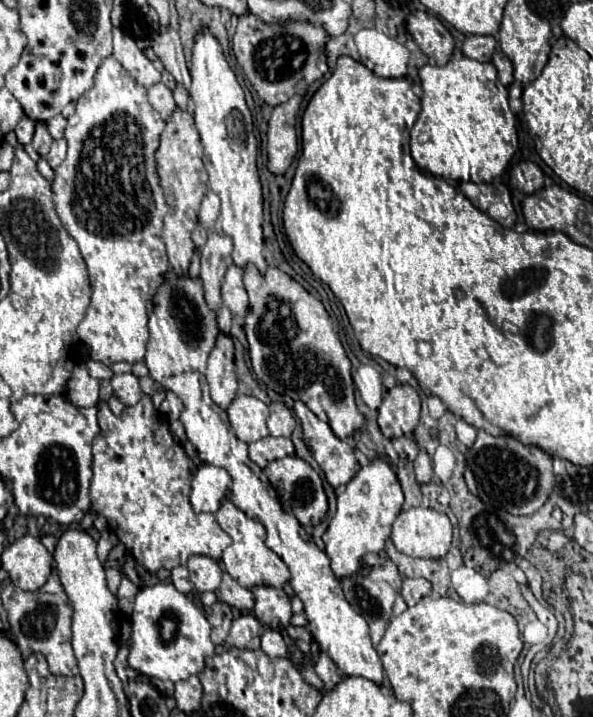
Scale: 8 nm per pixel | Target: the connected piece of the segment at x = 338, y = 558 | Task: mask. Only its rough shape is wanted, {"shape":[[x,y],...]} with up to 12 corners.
{"shape":[[383,458],[361,466],[323,534],[337,578],[367,574],[403,506]]}

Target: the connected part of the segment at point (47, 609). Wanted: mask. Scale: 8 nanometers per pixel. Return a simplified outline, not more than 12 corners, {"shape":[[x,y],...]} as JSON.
{"shape":[[57,570],[37,592],[1,592],[23,658],[77,676],[73,606]]}

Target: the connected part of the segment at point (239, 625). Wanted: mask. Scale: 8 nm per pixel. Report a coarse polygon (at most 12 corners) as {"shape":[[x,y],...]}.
{"shape":[[251,614],[233,620],[227,646],[257,650],[261,622]]}

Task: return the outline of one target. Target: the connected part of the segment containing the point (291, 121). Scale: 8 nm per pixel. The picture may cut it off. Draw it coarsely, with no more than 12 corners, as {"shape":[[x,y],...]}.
{"shape":[[301,96],[269,118],[267,168],[285,174],[299,150]]}

